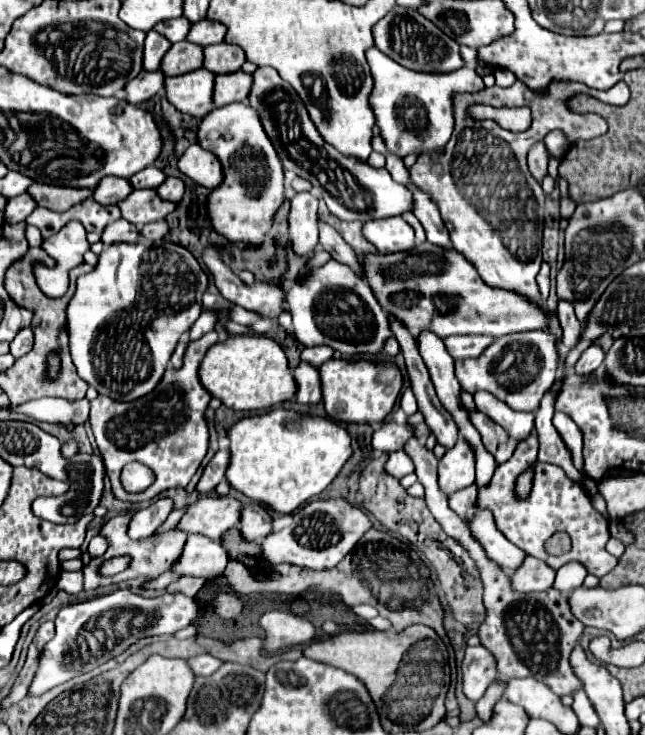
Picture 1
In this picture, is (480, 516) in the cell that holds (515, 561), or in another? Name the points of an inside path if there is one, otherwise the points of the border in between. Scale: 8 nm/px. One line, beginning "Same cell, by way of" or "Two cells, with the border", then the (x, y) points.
Same cell, by way of (496, 538)

